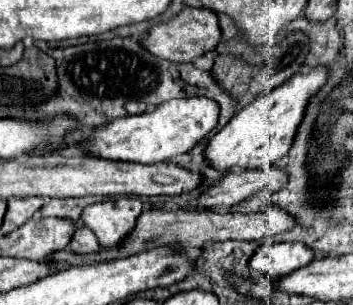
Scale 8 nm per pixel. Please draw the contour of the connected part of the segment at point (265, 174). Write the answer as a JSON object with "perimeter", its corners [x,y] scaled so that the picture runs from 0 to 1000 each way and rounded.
{"perimeter":[[[768,541],[751,554],[671,554],[637,567],[637,580],[564,646],[558,672],[581,685],[649,685],[734,626],[779,633],[813,607],[819,574],[807,541]]]}

